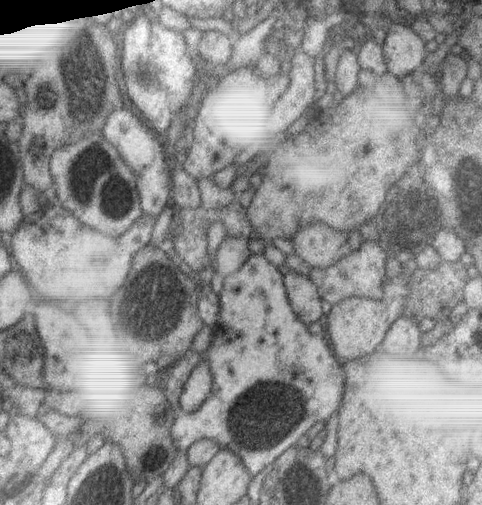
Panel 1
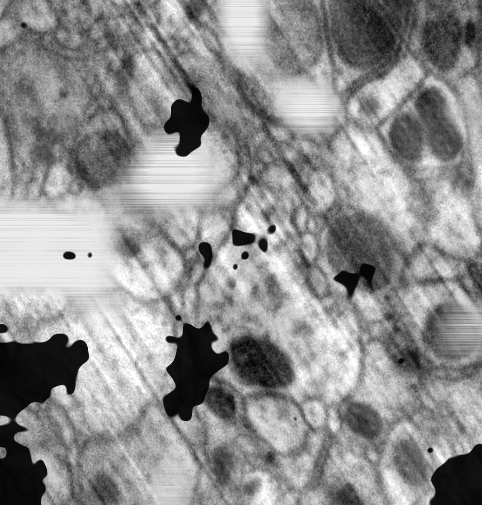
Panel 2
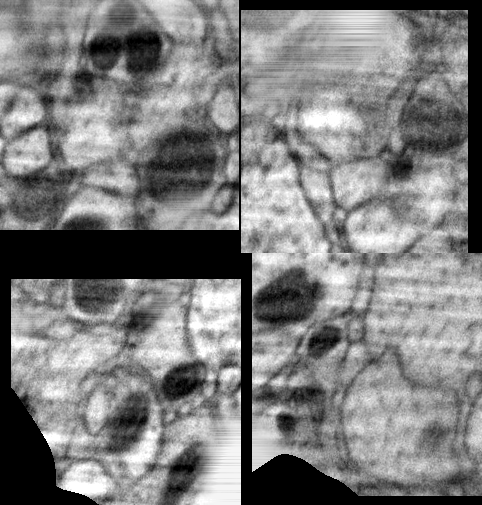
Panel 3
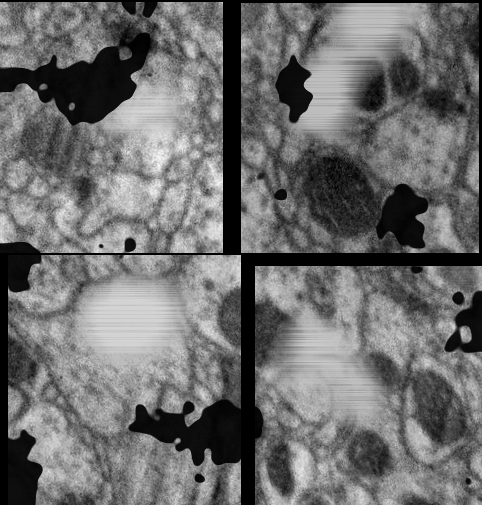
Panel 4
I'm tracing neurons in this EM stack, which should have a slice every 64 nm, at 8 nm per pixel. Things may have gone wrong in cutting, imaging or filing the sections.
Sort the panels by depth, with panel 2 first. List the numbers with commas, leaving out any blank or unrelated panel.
2, 3, 4, 1

